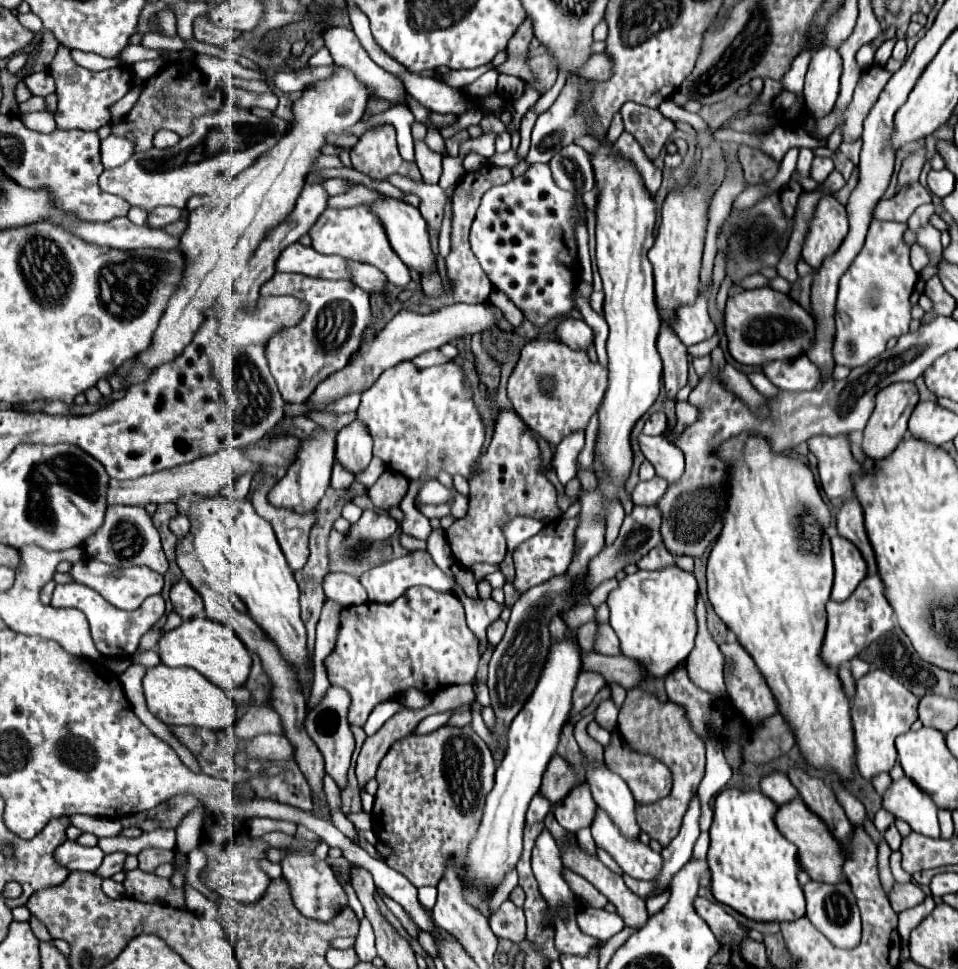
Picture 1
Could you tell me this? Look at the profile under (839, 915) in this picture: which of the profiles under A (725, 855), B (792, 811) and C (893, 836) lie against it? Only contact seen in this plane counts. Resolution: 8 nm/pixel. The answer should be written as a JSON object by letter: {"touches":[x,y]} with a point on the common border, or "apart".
{"A":{"touches":[804,899]},"B":{"touches":[827,883]},"C":"apart"}

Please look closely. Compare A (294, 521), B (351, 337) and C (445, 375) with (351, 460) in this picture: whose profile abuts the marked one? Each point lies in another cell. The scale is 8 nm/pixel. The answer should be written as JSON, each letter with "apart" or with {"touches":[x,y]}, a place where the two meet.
{"A":"apart","B":"apart","C":{"touches":[368,433]}}

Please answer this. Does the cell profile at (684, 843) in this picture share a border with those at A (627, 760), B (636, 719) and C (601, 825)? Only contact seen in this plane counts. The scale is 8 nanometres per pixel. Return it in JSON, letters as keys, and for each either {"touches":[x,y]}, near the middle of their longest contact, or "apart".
{"A":"apart","B":{"touches":[681,823]},"C":{"touches":[660,866]}}

